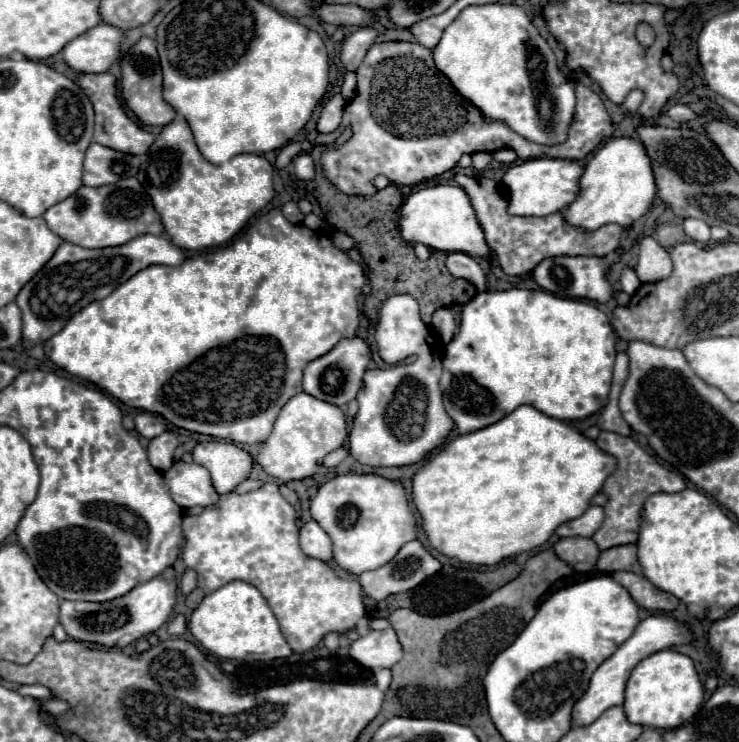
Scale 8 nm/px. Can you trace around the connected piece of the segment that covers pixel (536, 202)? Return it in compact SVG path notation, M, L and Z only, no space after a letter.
M536 158L508 168L502 178L502 184L508 186L510 192L508 212L514 216L548 216L558 210L566 210L580 194L578 182L582 172L584 168L580 162L560 158Z

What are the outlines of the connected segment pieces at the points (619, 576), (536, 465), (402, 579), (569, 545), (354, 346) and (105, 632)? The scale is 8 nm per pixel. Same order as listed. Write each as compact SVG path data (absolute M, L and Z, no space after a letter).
M620 570L620 572L612 574L612 578L630 592L630 596L634 598L634 602L636 602L640 608L672 612L672 610L676 610L676 606L678 606L678 598L676 598L676 596L658 590L656 586L652 586L650 580L638 576L638 574L634 574L634 572Z
M518 406L500 422L482 430L456 436L432 456L414 476L414 502L422 516L422 528L430 546L464 564L492 566L504 558L534 550L544 544L554 530L584 514L604 480L616 470L616 458L600 450L568 422L550 418L534 406Z
M412 540L400 548L400 552L378 570L360 574L360 584L374 600L384 600L390 594L416 588L442 568L442 564L422 546L420 540Z
M560 538L554 544L554 550L578 572L590 572L600 556L600 548L592 538Z
M342 338L328 354L312 360L304 370L304 392L334 406L344 406L356 398L362 388L362 376L370 364L370 346L364 338Z
M174 566L166 568L162 574L152 580L138 584L126 596L120 596L110 602L62 602L60 606L60 624L66 628L66 634L80 642L96 642L106 648L124 648L142 636L156 632L172 614L176 604L176 572Z

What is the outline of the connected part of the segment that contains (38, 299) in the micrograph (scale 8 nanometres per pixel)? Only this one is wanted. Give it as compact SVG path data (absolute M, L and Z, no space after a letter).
M152 234L134 238L124 246L100 250L88 250L70 242L62 242L56 254L48 260L48 264L16 296L16 304L20 306L24 320L22 328L24 348L30 350L38 342L46 342L48 338L58 334L76 312L80 312L90 302L110 296L120 284L124 284L136 272L152 264L178 266L184 262L184 258L186 258L184 252L178 246L174 246L166 236Z

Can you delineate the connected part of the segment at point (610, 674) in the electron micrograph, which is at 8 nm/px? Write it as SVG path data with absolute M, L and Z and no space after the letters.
M652 614L652 616L644 618L636 626L634 634L604 664L600 664L598 670L594 672L594 676L590 680L590 688L586 690L586 694L574 706L574 712L572 712L574 724L586 726L586 724L594 722L604 710L608 710L612 706L620 706L624 702L624 688L626 688L628 676L640 660L648 658L650 654L654 654L658 650L666 650L666 648L672 648L672 646L678 646L678 644L692 644L692 642L694 642L692 630L686 624L674 620L668 614Z

